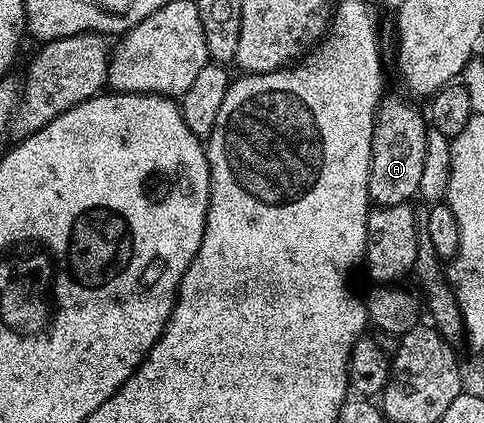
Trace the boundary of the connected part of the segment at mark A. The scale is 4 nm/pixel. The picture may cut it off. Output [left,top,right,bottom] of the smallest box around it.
[367,100,429,207]

